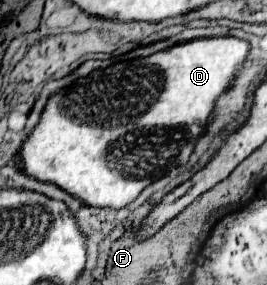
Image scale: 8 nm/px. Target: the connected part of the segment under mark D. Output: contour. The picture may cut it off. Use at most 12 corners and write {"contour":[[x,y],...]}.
{"contour":[[197,38],[49,98],[17,160],[119,210],[189,160],[247,56]]}

